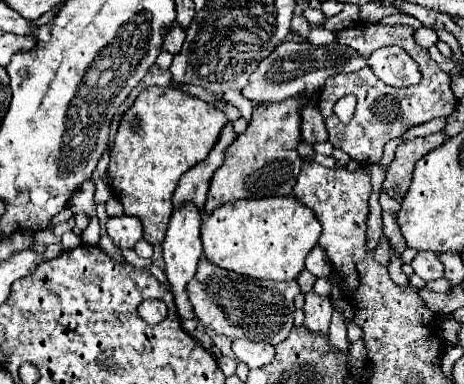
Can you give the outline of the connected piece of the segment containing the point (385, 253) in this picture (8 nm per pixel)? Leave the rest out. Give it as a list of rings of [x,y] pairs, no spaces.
[[[383,236],[379,246],[375,248],[375,260],[381,264],[381,266],[389,266],[389,258],[391,258],[391,244],[389,240]]]

